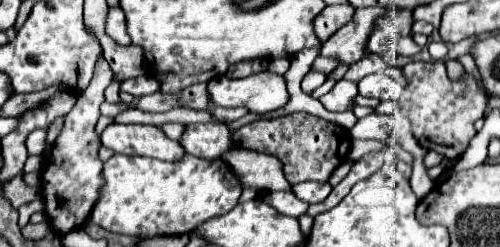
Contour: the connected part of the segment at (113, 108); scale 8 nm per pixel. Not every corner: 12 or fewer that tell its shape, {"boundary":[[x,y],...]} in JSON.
{"boundary":[[108,103],[100,111],[106,117],[116,117],[120,111],[132,109],[132,103]]}

